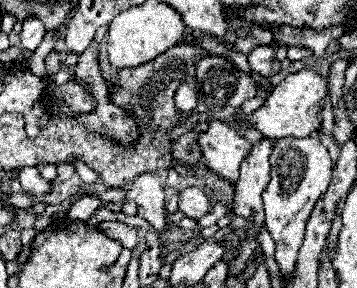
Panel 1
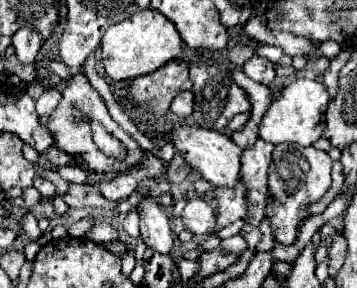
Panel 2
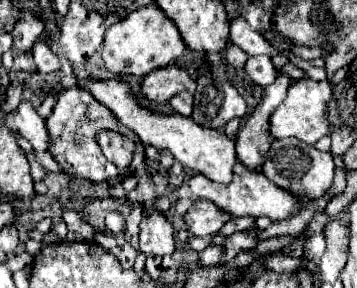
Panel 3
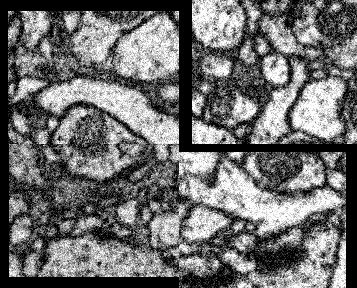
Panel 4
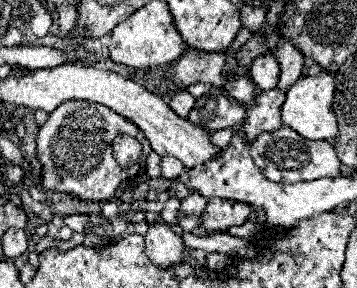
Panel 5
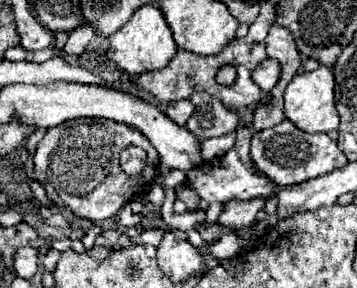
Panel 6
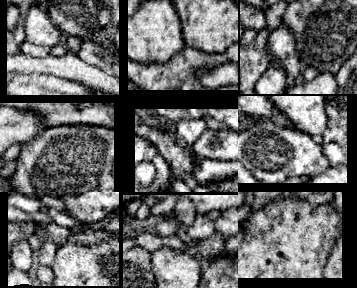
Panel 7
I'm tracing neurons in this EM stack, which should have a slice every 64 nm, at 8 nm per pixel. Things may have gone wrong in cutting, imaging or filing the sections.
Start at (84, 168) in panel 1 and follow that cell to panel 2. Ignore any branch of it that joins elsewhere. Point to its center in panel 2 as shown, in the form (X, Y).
(67, 173)

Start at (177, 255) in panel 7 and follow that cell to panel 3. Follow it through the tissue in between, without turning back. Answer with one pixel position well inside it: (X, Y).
(158, 237)

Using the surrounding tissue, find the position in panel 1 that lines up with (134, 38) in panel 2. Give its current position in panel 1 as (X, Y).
(139, 23)

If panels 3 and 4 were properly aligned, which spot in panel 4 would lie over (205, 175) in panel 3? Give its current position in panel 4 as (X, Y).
(193, 182)

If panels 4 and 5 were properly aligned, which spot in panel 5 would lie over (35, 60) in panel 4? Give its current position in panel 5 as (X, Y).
(27, 50)

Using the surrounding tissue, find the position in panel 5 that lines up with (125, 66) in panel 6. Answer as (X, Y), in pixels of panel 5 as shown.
(130, 56)

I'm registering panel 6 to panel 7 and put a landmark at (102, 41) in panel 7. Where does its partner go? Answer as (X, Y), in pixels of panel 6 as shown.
(97, 42)

